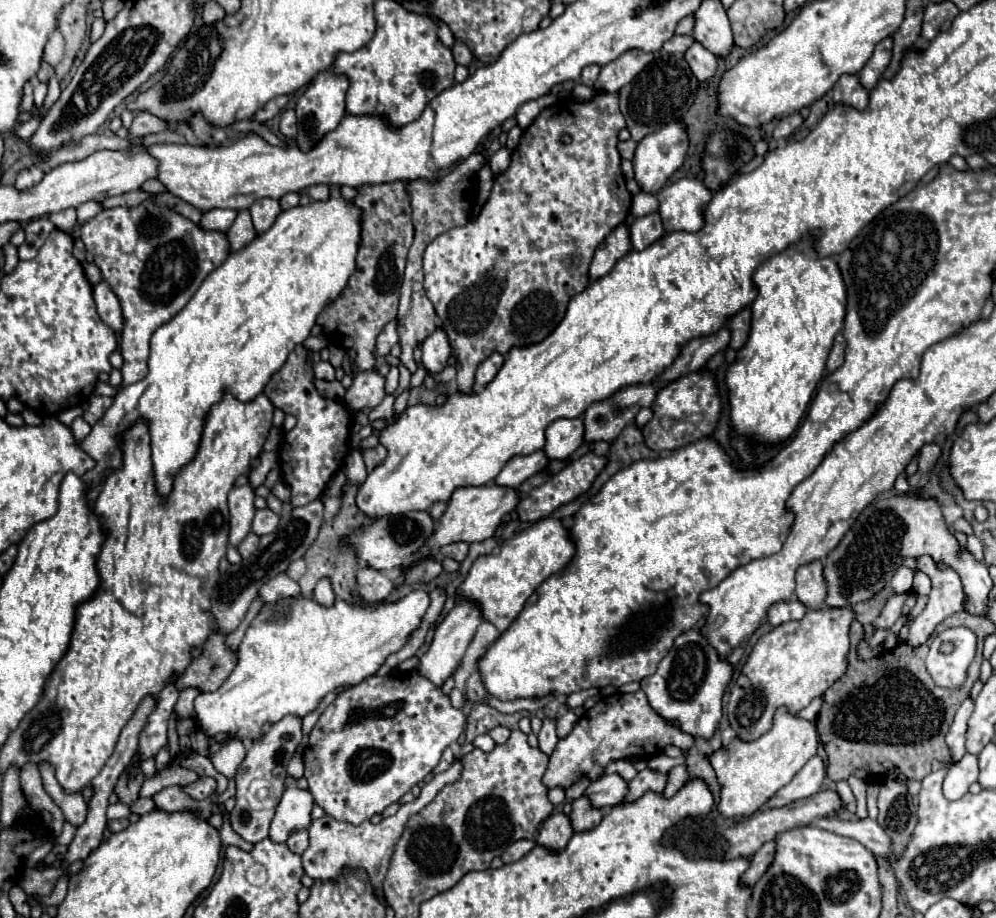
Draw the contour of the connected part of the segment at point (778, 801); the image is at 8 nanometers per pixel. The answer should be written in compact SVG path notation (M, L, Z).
M815 755L807 761L807 765L793 777L793 781L789 785L785 785L783 789L777 791L777 795L773 799L769 799L767 805L771 807L783 807L791 801L797 801L797 799L805 799L813 793L817 793L823 785L823 779L825 779L825 761Z

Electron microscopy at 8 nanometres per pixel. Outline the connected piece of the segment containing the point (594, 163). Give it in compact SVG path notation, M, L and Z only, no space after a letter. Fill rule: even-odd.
M597 91L593 99L589 101L577 101L575 97L563 97L559 103L555 103L553 107L547 107L539 113L539 117L523 131L519 145L515 147L515 151L511 153L511 165L505 173L501 173L499 177L495 177L493 183L493 191L491 197L487 199L487 203L483 205L479 217L475 221L469 221L463 227L455 227L443 235L439 235L435 241L431 241L425 249L423 255L423 271L425 271L425 293L431 299L431 303L435 305L437 315L441 317L441 327L447 331L449 341L451 341L451 349L453 355L457 359L457 383L459 383L459 391L471 391L473 387L473 379L475 379L475 369L477 365L487 359L493 351L499 351L501 355L507 355L507 351L511 347L523 347L523 345L531 345L537 343L541 339L545 339L563 319L565 309L569 299L575 293L581 293L587 285L589 285L589 265L593 259L595 249L599 247L599 243L619 225L627 219L629 209L631 209L631 193L627 191L625 185L625 177L621 173L621 155L617 151L617 133L625 129L625 119L619 111L619 95L617 93L607 93L607 91ZM569 133L571 135L571 143L565 145L561 143L561 135Z

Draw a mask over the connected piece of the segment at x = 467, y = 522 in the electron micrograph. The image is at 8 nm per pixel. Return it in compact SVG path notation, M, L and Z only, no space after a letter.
M487 483L481 487L459 487L459 489L455 489L455 493L447 505L447 511L441 517L437 531L427 539L425 547L419 551L419 557L431 555L433 551L437 551L439 547L443 547L447 543L455 543L455 541L475 543L475 541L485 541L485 539L493 537L493 533L499 527L499 523L503 521L503 517L509 515L511 511L515 511L519 501L521 501L521 495L517 489L501 487L495 483Z

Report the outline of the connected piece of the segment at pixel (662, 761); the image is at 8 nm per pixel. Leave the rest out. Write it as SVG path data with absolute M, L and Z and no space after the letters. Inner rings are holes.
M657 755L657 757L649 759L647 765L649 765L651 769L655 769L655 771L667 773L667 771L671 771L675 765L685 763L685 759L687 759L687 755L681 755L681 757L675 757L675 759L669 759L669 757L665 757L665 755Z

